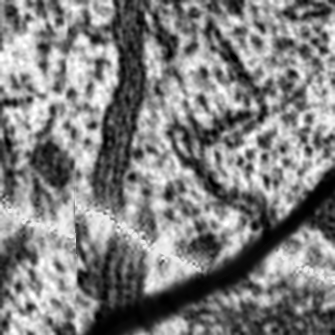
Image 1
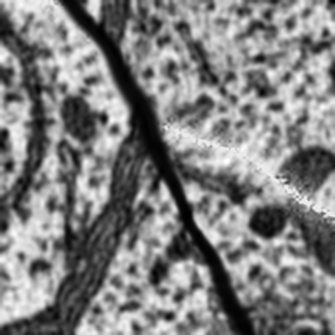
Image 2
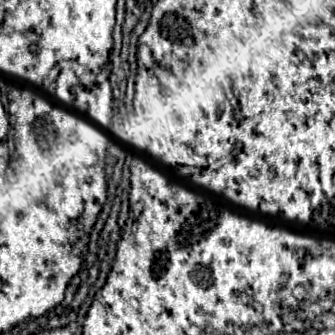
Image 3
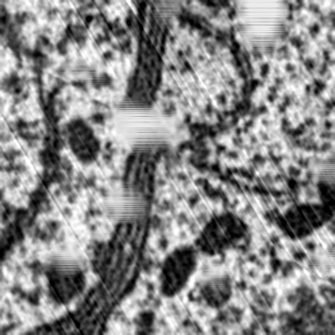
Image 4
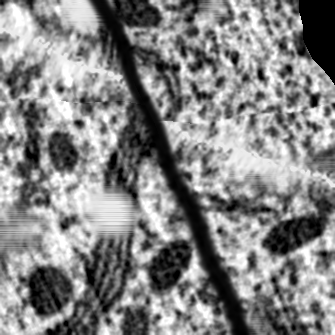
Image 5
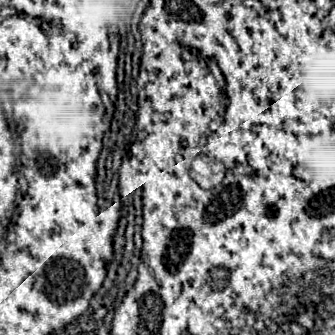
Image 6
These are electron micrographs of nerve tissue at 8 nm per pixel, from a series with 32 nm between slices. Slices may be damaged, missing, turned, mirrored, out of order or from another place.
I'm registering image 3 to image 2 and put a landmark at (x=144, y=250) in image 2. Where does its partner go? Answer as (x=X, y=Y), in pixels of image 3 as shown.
(x=145, y=243)

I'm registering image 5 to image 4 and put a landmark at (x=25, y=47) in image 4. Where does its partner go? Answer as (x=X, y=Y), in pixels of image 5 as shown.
(x=2, y=74)

